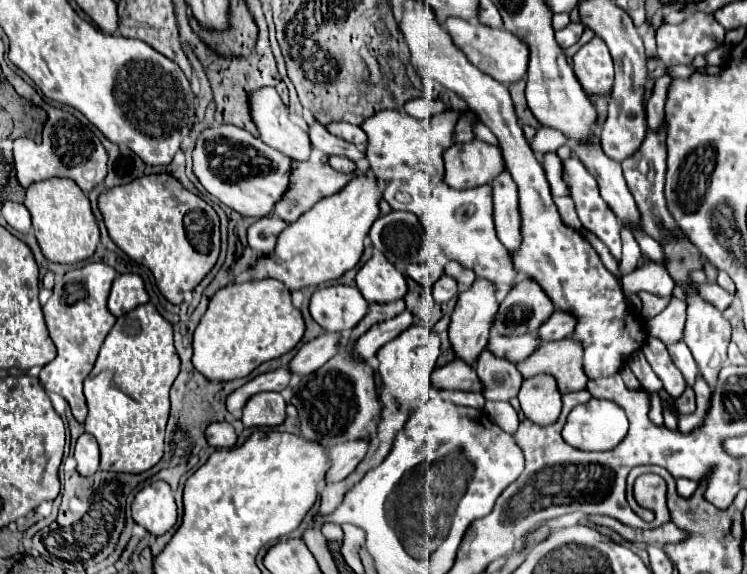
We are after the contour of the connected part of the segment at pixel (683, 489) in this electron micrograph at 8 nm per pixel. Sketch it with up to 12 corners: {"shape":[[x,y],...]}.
{"shape":[[688,478],[676,480],[678,494],[690,498],[696,482]]}

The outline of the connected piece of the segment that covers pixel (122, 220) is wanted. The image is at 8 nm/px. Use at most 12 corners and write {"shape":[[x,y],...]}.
{"shape":[[170,174],[106,190],[114,244],[180,304],[216,264],[218,214]]}

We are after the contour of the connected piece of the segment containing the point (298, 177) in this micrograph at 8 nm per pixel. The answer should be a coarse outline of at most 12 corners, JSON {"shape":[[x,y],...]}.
{"shape":[[296,162],[274,214],[296,222],[320,198],[340,192],[358,172]]}

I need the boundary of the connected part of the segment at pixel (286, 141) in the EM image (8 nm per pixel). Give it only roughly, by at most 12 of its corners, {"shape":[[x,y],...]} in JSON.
{"shape":[[270,86],[252,92],[252,122],[260,140],[308,160],[310,138]]}

